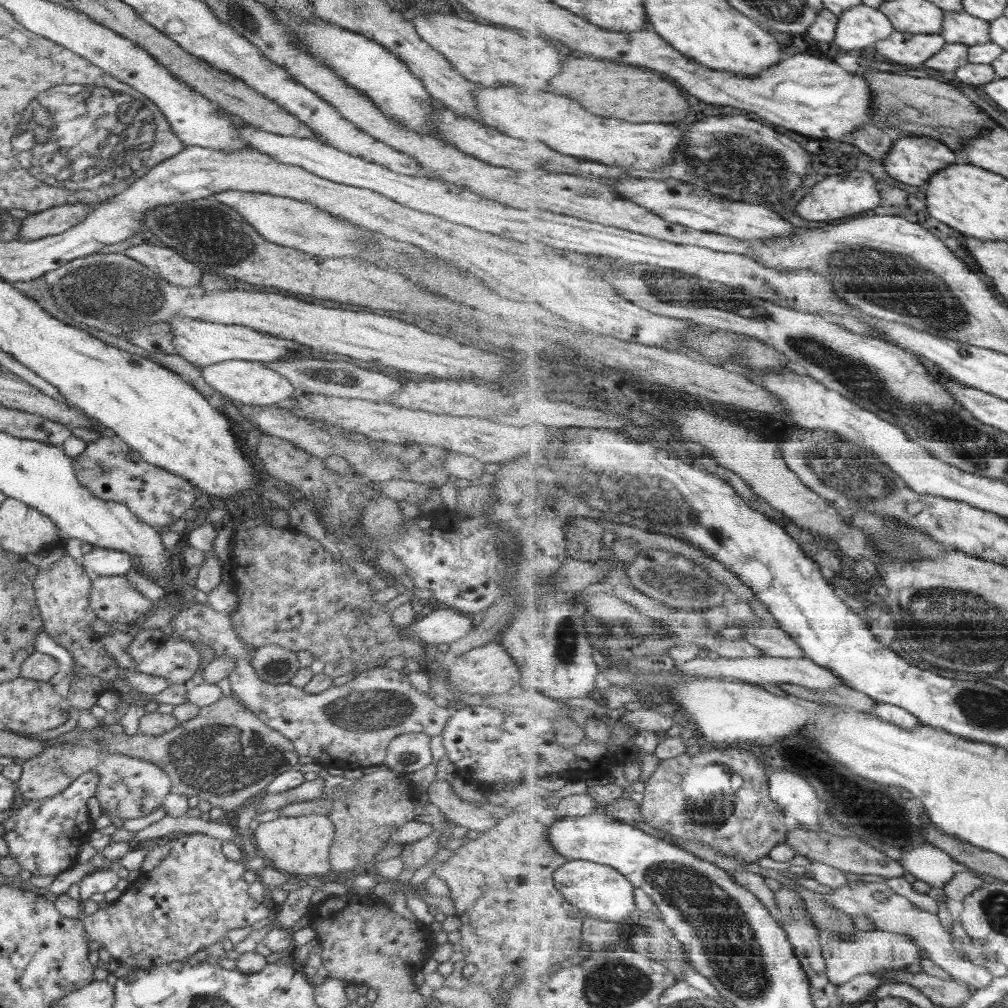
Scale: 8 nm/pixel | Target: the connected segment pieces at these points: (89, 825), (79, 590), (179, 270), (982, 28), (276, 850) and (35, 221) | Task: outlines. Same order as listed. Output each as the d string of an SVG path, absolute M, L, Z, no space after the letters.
M96 773L82 774L62 793L36 801L18 798L12 808L18 811L2 824L8 854L14 857L22 869L31 875L58 876L77 863L81 844L89 840L94 824L87 810L88 799L95 796L99 777Z
M66 552L51 566L39 568L32 584L46 634L76 659L76 666L71 667L71 672L78 673L78 677L98 676L108 682L108 686L112 686L118 678L127 680L124 670L110 660L110 653L102 646L101 636L90 627L90 621L97 616L90 607L92 584L80 561L74 560Z
M138 244L124 250L126 257L142 262L150 270L154 270L161 278L175 286L189 288L198 286L200 281L200 268L184 259L176 250L166 246L154 244Z
M965 10L947 11L943 35L952 44L964 43L971 46L986 44L992 42L992 23Z
M312 814L300 817L280 816L276 820L260 823L251 835L259 854L274 869L290 876L308 874L320 878L331 869L329 858L334 832L335 827L329 816Z
M66 204L31 213L23 219L18 238L28 242L68 230L76 223L80 223L90 208L86 204Z

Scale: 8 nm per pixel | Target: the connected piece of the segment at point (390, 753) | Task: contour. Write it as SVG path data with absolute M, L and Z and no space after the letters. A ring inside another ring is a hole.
M407 733L394 738L386 750L383 763L397 773L415 773L431 763L431 737L424 733Z

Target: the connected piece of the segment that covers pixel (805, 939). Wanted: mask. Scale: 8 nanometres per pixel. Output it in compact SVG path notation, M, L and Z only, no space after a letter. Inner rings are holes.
M783 886L783 888L776 893L776 900L781 910L779 918L782 920L783 926L787 929L792 944L795 946L796 954L799 955L800 960L803 962L803 967L808 971L808 975L810 975L813 992L824 991L824 988L831 982L828 976L827 960L823 955L820 928L818 928L815 923L812 913L808 910L805 898L800 896L800 892L798 892L796 888Z

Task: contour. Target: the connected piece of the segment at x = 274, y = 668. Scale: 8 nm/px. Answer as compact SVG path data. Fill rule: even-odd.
M277 644L256 648L251 661L255 673L267 683L289 683L300 668L298 655Z

